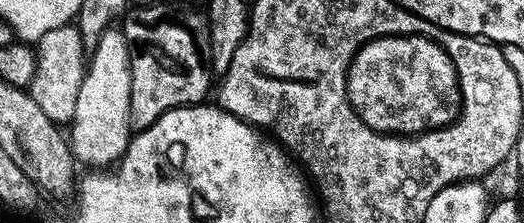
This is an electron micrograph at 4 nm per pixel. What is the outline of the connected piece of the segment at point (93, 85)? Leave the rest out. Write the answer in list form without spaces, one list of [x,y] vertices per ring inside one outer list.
[[[124,38],[102,39],[94,47],[89,59],[78,96],[76,114],[70,126],[71,149],[77,163],[104,170],[117,165],[126,155],[132,141],[131,92],[130,43]]]

